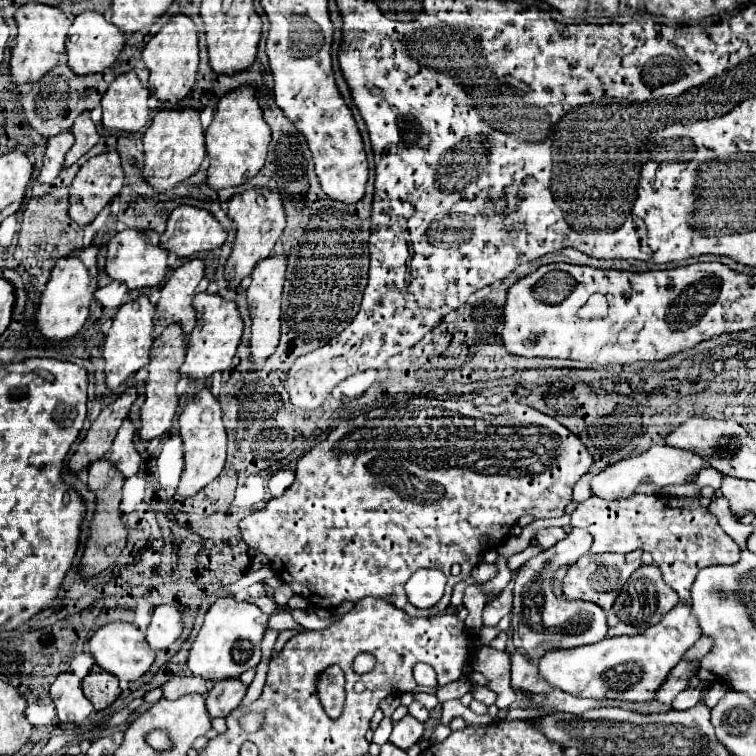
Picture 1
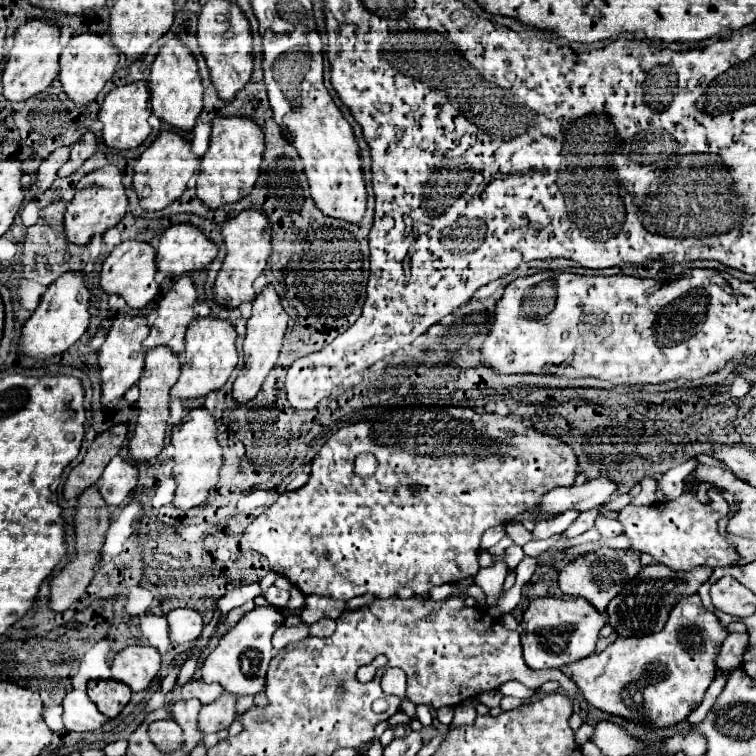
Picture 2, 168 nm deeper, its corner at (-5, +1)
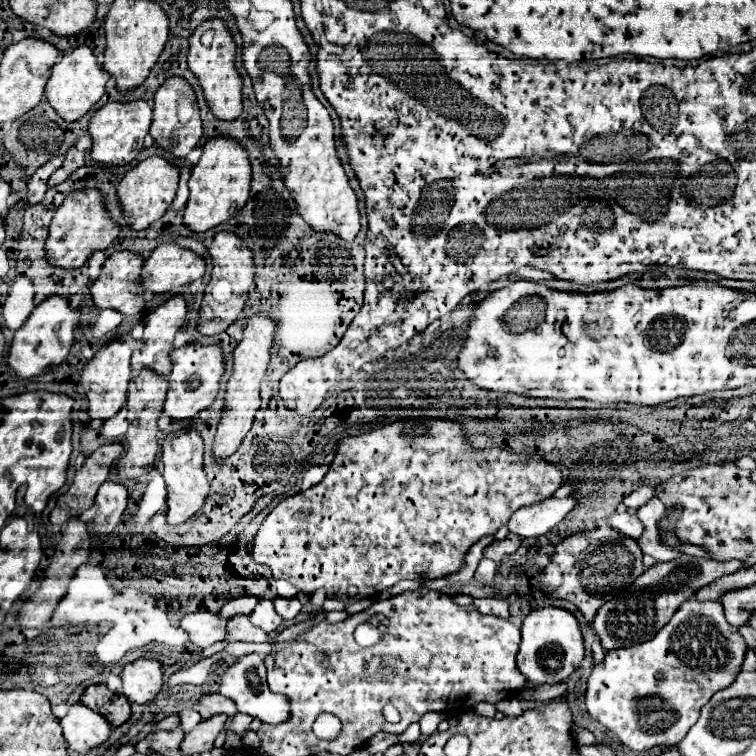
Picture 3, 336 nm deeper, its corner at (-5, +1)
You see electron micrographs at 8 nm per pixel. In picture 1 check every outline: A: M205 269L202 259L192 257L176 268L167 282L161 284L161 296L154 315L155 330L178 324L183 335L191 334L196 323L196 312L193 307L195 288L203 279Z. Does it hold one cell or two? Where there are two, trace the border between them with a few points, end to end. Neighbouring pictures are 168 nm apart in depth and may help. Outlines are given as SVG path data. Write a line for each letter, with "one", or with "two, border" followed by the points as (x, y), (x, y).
A: one

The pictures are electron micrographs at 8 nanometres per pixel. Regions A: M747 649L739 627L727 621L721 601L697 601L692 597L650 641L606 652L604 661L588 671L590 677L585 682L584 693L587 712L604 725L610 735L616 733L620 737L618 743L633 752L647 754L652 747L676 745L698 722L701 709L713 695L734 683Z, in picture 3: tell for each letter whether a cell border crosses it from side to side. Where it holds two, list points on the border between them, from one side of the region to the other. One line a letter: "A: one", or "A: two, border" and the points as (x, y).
A: one

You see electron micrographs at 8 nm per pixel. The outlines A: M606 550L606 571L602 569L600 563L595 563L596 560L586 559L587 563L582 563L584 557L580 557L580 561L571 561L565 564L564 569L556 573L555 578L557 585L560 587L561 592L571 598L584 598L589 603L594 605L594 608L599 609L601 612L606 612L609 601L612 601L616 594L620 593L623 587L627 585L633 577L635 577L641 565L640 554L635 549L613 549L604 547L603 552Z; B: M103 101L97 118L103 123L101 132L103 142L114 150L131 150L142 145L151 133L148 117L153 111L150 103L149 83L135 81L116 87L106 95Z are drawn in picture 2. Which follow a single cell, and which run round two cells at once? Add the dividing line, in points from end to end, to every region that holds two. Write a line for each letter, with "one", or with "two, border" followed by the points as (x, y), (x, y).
A: one
B: one

